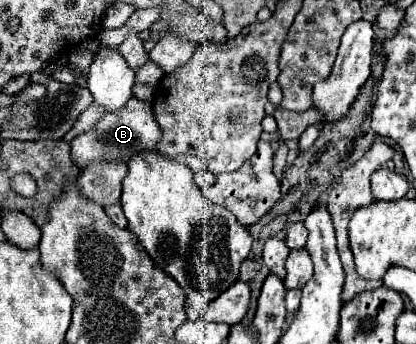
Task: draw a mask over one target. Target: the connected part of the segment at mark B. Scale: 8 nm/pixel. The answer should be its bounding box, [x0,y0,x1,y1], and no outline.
[71,97,161,171]

